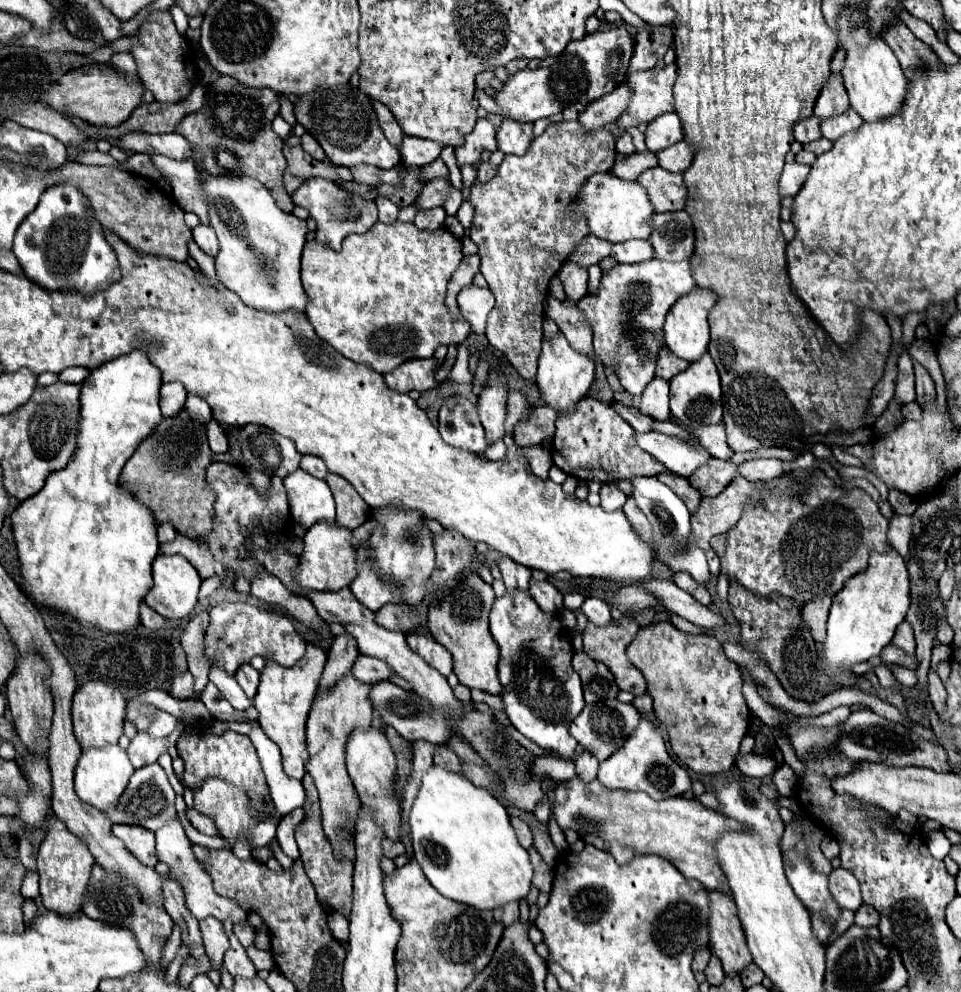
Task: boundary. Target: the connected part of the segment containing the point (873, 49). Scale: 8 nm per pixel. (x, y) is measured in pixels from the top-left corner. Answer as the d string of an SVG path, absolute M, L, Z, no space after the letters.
M847 36L843 48L847 52L847 58L841 76L845 80L851 106L867 122L875 122L881 120L883 116L897 114L907 94L907 78L903 76L903 70L899 68L899 60L895 60L891 48L887 48L887 44L879 36L871 36L867 46L859 46L853 36Z

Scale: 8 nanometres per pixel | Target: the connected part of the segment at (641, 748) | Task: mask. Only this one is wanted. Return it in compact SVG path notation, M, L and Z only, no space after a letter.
M641 716L639 726L635 728L635 732L631 732L631 736L623 744L623 748L619 748L615 754L611 754L607 760L601 762L597 780L605 788L645 792L653 800L681 796L683 792L687 792L691 788L691 778L689 778L687 768L679 766L667 752L661 726L645 716Z

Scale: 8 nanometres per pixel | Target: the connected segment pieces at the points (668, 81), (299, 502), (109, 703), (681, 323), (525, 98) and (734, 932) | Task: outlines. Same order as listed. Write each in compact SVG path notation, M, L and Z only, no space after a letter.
M667 64L665 68L633 72L627 76L627 84L633 90L627 110L621 114L617 128L627 130L641 122L651 122L661 114L675 112L673 108L673 84L677 80L679 66Z
M295 470L285 480L291 518L305 530L317 522L335 522L335 500L325 480L311 476L309 472Z
M89 680L73 694L73 726L81 748L115 744L123 734L123 720L125 720L125 698L121 690L115 688L113 684L107 684L103 680Z
M695 288L691 294L679 298L671 310L667 312L667 320L665 320L665 344L671 348L673 354L677 354L683 360L695 362L699 360L705 352L707 352L707 344L709 344L709 324L707 324L707 316L711 312L711 308L717 304L717 296L715 292L707 290L707 288Z
M525 68L509 78L509 82L503 84L503 90L495 94L497 104L503 110L503 118L513 118L519 122L535 122L539 118L549 118L553 114L561 114L565 108L565 102L559 100L555 90L551 88L551 70L549 68Z
M711 890L709 892L709 910L711 910L709 914L711 954L715 954L721 960L725 974L735 976L749 962L753 962L747 950L747 944L745 944L741 922L737 918L735 902L729 894Z

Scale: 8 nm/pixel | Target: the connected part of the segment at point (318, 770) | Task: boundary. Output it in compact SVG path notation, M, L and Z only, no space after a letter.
M349 670L335 686L317 690L309 718L307 718L309 762L305 764L305 770L315 780L315 786L319 792L319 802L321 802L323 828L335 848L335 856L347 858L347 860L353 860L355 850L353 850L353 840L349 840L341 830L345 826L353 828L361 802L359 802L359 798L355 798L351 778L345 770L345 742L347 742L347 736L351 734L351 730L371 726L373 708L371 708L369 692L371 692L371 684L357 680L353 676L353 672Z

